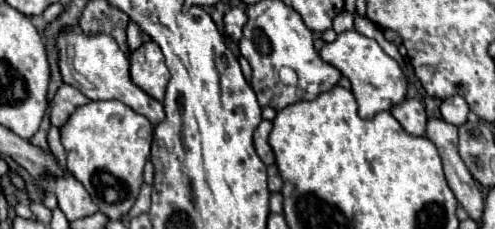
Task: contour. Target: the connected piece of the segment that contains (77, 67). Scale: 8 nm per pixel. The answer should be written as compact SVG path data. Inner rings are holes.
M65 28L57 34L55 46L59 50L59 70L63 82L81 90L89 100L119 100L133 108L135 112L147 116L151 124L157 124L165 118L163 104L145 94L129 78L129 58L119 50L117 42L107 34L89 36L75 28Z

